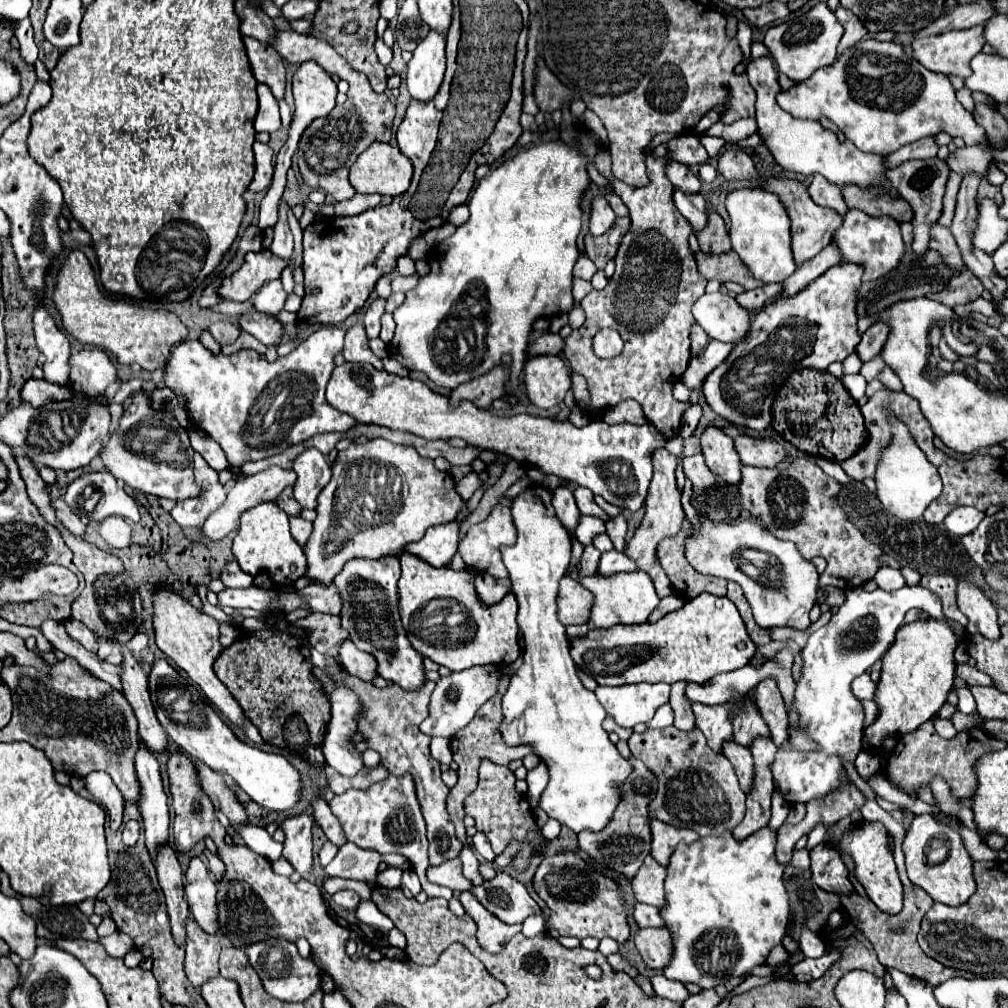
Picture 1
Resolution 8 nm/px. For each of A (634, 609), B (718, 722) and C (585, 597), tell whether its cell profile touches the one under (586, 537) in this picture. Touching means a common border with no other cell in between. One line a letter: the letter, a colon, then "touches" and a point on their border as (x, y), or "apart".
A: touches (578, 539)
B: apart
C: apart

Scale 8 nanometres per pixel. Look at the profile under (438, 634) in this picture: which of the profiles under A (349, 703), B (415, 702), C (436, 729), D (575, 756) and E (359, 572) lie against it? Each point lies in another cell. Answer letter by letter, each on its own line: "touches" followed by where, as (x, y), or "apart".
A: apart
B: apart
C: touches (478, 665)
D: touches (517, 611)
E: touches (400, 614)

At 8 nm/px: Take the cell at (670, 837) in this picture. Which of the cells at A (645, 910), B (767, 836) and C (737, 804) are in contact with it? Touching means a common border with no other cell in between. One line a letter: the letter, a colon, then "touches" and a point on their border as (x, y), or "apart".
A: apart
B: touches (677, 845)
C: touches (676, 826)

